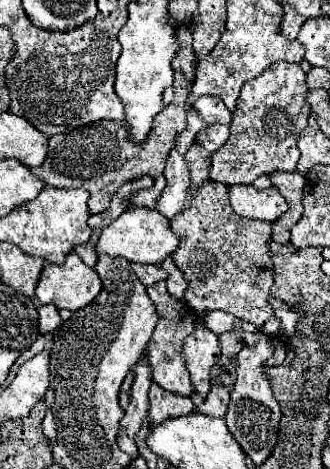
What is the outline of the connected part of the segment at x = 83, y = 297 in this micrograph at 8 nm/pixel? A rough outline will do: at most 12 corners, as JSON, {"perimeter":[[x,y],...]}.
{"perimeter":[[71,252],[37,284],[41,304],[79,310],[103,284],[95,268]]}

